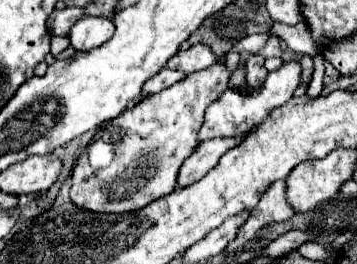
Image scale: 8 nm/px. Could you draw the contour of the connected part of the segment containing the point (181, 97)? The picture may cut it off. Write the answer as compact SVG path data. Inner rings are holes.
M214 63L200 73L188 75L184 81L146 97L136 107L108 121L96 139L110 139L116 149L116 157L108 167L94 169L84 153L76 161L72 173L70 201L94 213L128 213L170 195L176 187L180 163L198 145L196 131L204 121L204 111L224 89L228 89L228 77L228 69L222 63Z

